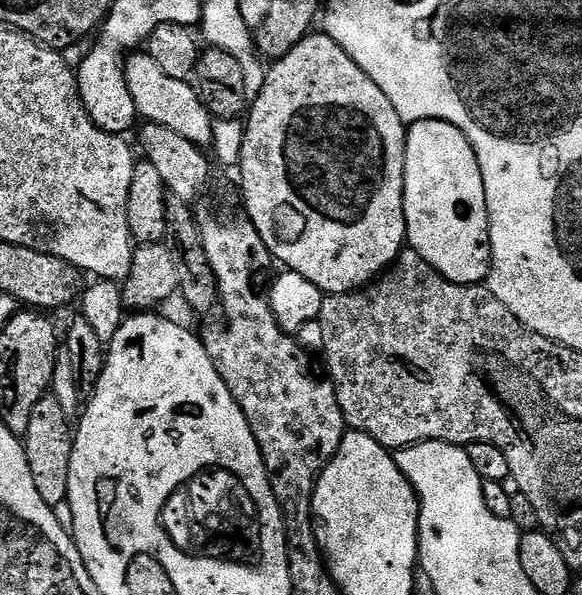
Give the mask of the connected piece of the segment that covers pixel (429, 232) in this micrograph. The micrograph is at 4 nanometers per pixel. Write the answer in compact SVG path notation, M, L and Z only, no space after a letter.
M427 118L421 122L411 123L406 130L408 143L404 153L404 219L408 229L407 245L417 250L424 259L431 264L437 274L447 278L449 282L457 282L463 286L475 286L487 279L488 271L492 268L492 245L488 231L488 209L486 208L486 188L482 184L482 172L478 168L478 156L474 156L474 148L470 140L454 124L446 124L437 118Z

